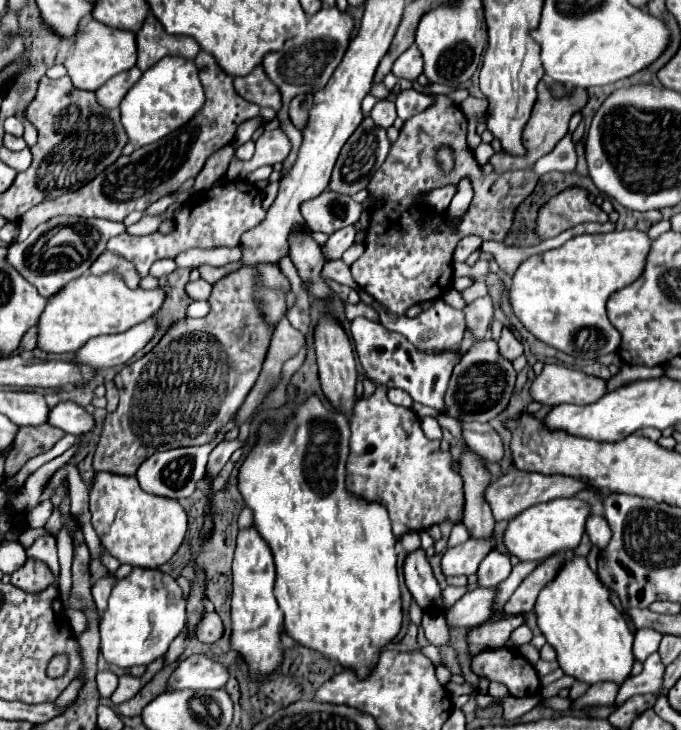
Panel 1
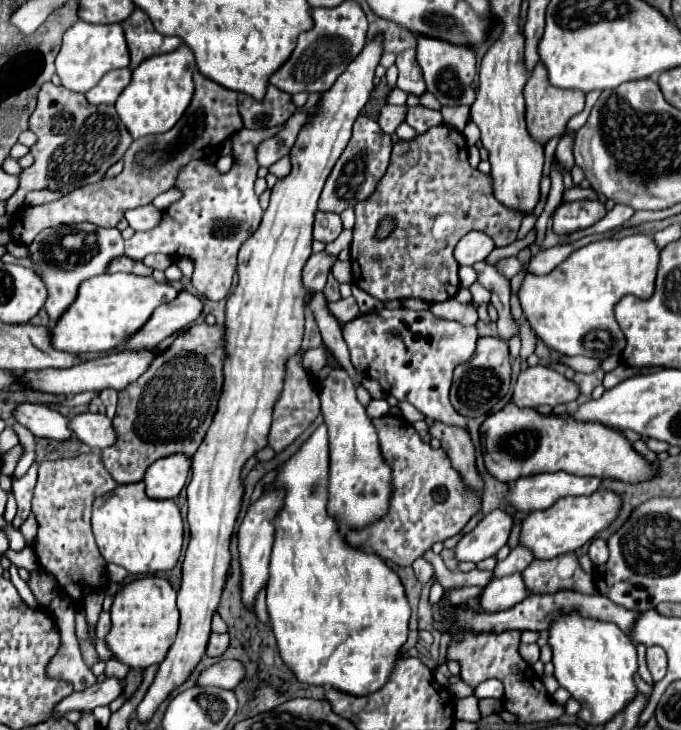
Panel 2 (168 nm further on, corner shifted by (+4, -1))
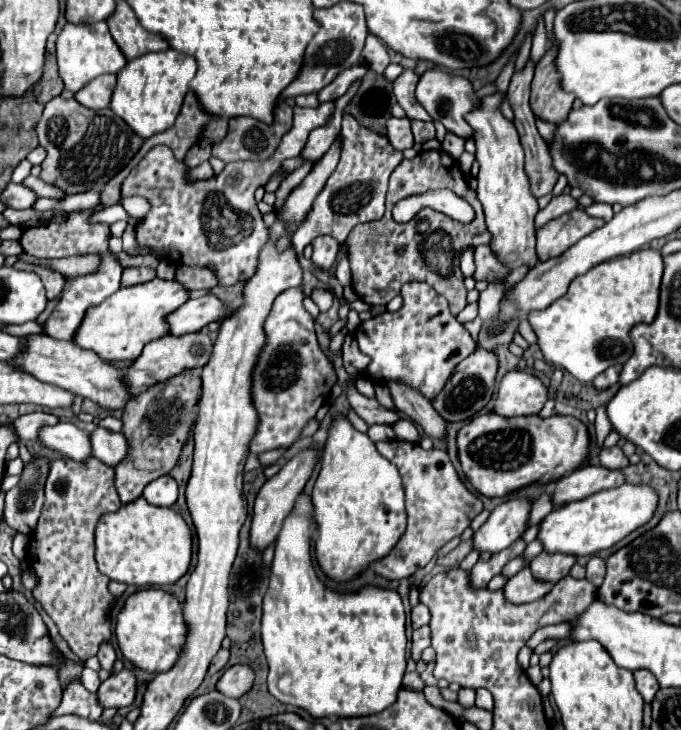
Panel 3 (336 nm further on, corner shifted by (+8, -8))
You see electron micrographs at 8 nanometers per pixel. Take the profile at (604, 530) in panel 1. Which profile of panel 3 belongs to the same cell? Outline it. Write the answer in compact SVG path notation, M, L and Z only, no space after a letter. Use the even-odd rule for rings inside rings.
M592 556L586 564L586 578L594 584L594 586L600 586L602 580L604 580L604 572L606 572L606 564L602 558L598 556Z

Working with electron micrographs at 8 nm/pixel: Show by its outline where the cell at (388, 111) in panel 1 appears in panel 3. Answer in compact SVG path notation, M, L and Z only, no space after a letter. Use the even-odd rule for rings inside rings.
M390 116L386 122L386 136L388 142L396 148L396 150L406 150L412 148L414 138L412 138L412 130L410 130L410 120L408 118L394 118Z

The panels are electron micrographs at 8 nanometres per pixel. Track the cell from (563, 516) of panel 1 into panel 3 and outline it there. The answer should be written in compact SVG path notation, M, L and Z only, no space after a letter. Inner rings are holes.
M622 484L612 490L602 490L580 502L564 504L558 510L552 510L538 528L538 540L542 542L544 552L568 552L574 556L592 556L604 548L614 546L626 534L648 522L656 510L658 496L648 486Z

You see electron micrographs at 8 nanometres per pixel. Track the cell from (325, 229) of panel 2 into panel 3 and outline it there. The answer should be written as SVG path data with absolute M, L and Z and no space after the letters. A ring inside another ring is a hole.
M318 236L316 240L312 240L312 248L314 248L314 254L312 254L312 260L322 266L322 268L330 268L334 258L336 258L336 252L338 252L338 242L332 240L332 236Z

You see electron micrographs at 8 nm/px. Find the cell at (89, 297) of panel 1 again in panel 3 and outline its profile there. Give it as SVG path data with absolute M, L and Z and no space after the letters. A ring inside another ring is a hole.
M154 278L144 284L126 286L126 288L122 286L102 304L88 308L88 312L84 314L84 320L80 322L80 328L76 330L76 336L72 340L80 348L94 350L102 360L108 360L108 362L136 360L136 356L140 356L144 344L168 334L164 316L174 312L186 300L188 300L186 288L176 280Z

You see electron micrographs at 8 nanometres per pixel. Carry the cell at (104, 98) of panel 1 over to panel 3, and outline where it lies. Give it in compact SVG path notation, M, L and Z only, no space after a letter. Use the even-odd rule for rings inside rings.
M104 74L104 76L94 78L92 82L88 82L82 90L78 90L74 94L74 98L90 110L104 110L110 106L110 98L112 98L114 88L116 88L116 76Z

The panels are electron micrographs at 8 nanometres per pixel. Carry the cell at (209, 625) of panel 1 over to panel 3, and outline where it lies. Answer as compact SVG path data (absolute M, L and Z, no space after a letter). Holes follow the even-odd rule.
M220 648L220 652L212 658L212 664L210 664L210 668L208 668L208 674L212 676L212 674L216 674L218 670L222 670L224 666L226 666L226 662L228 662L228 650L226 648Z

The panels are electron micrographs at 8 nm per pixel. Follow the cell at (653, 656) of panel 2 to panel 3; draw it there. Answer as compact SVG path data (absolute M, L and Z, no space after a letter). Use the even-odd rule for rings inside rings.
M636 670L634 672L634 680L636 680L636 688L638 688L638 692L642 694L642 698L646 700L646 702L652 702L652 698L654 698L654 694L658 692L658 684L656 684L656 680L654 680L654 676L652 676L652 672L648 672L648 670Z

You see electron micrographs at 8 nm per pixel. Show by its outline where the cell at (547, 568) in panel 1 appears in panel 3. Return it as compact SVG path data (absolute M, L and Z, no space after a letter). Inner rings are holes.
M542 552L530 562L530 570L536 576L536 580L558 584L564 576L568 576L574 562L576 562L576 556L570 556L570 554L546 554L546 552Z

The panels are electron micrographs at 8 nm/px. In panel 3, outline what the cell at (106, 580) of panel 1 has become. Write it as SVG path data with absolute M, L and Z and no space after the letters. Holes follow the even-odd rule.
M104 642L104 644L100 644L100 648L98 648L98 660L100 660L100 664L102 664L102 668L106 668L106 670L112 670L112 664L114 664L114 660L116 660L116 650L114 650L114 646L112 646L112 642Z

